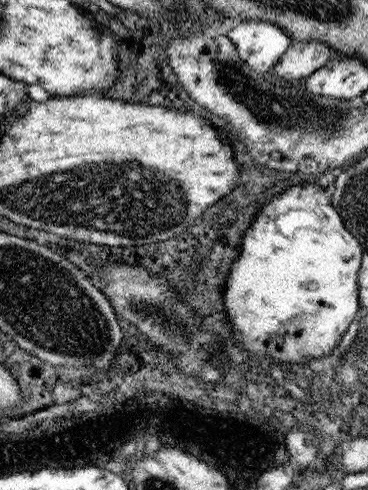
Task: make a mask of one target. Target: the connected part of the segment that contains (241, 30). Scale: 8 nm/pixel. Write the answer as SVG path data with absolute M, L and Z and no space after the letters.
M245 19L223 32L235 44L239 61L256 73L269 72L293 44L282 29L262 19Z

